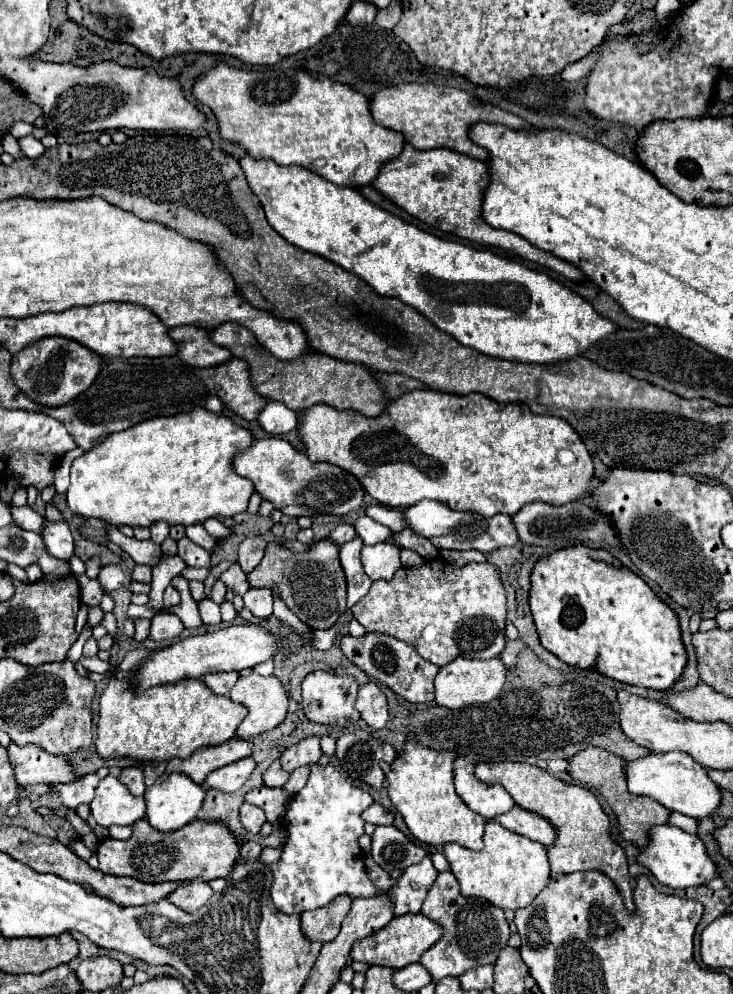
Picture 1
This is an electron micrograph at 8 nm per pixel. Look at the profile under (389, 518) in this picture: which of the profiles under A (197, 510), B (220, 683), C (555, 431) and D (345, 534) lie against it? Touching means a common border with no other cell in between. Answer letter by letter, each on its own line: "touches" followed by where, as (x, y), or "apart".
A: apart
B: apart
C: touches (391, 507)
D: apart

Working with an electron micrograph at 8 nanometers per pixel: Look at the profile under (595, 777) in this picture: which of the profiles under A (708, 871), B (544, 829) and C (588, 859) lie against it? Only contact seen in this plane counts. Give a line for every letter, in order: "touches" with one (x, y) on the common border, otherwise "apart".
A: touches (650, 831)
B: apart
C: touches (584, 785)

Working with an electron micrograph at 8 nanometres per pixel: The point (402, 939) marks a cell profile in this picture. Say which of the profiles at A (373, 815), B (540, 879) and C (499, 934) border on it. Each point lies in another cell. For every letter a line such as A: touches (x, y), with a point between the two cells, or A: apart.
A: apart
B: apart
C: touches (438, 939)

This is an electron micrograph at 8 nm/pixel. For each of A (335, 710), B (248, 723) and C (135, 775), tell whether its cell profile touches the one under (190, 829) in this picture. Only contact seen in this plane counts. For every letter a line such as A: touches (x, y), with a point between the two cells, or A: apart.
A: apart
B: apart
C: apart

